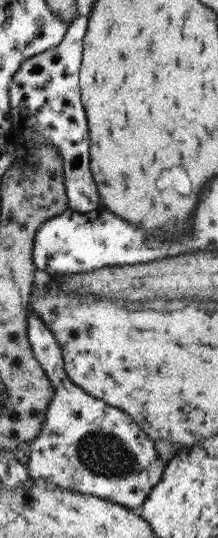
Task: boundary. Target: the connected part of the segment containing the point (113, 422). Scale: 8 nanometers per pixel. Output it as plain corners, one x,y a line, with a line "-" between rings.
27,312
26,324
28,345
53,389
40,432
30,443
25,465
27,476
41,478
65,491
100,496
131,510
142,505
152,487
162,478
165,467
152,440
132,416
88,395
68,379
60,346
36,314

